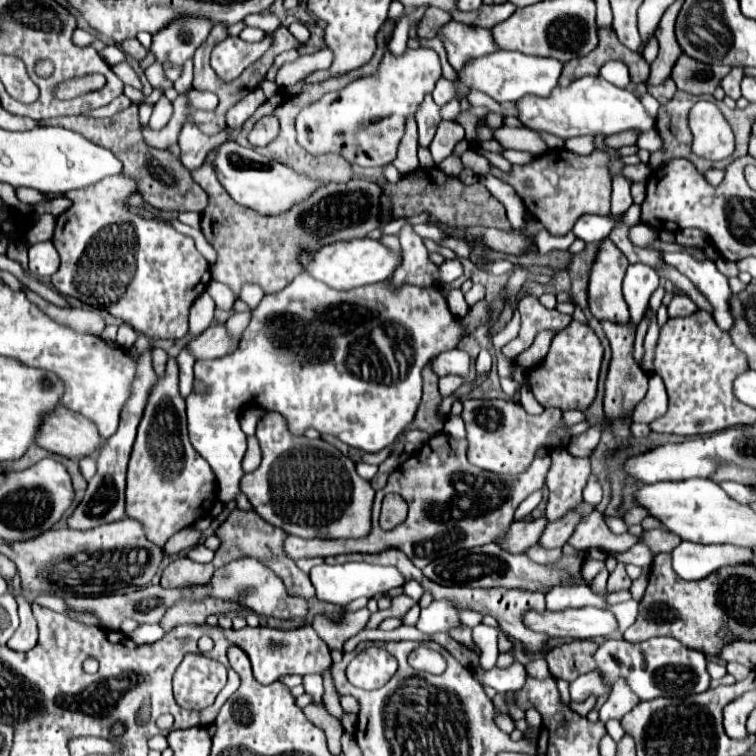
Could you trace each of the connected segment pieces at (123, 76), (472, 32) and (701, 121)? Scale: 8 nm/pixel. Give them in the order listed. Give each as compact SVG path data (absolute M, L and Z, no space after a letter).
M126 62L114 64L114 66L112 66L112 70L114 70L114 74L116 74L124 84L128 84L128 86L134 86L134 88L142 90L142 84L140 84L140 80L138 80L136 72L134 72Z
M446 22L438 36L446 48L448 62L454 70L460 70L468 58L478 58L496 50L490 30L478 30L478 26L466 26L462 22Z
M700 100L690 110L690 130L694 134L692 152L710 160L728 158L734 150L734 134L714 102Z

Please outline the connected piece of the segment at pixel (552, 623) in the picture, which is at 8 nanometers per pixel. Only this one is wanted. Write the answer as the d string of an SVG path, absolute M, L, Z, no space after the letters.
M568 608L560 612L544 610L538 614L536 610L528 610L524 614L526 626L534 632L548 634L550 638L558 638L564 642L594 638L594 636L614 636L616 634L616 618L608 610L600 608Z

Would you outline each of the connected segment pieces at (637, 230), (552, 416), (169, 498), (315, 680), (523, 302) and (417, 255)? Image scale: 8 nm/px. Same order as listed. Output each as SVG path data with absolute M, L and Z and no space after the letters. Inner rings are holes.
M638 224L638 226L632 226L630 240L636 246L648 246L648 244L652 244L652 242L658 240L658 232L652 230L652 228L648 228L646 224Z
M464 400L462 420L466 424L468 462L494 474L522 474L540 446L548 448L548 432L556 430L562 410L546 408L542 414L528 414L522 404L512 400Z
M168 360L166 376L158 380L150 394L132 448L126 478L126 516L146 528L150 542L164 546L172 534L208 516L210 500L214 502L216 494L218 484L212 468L188 440L186 406L178 392L178 366L176 360Z
M304 676L304 692L312 696L314 704L322 704L322 696L324 696L322 676Z
M524 296L520 298L518 302L518 312L520 312L520 318L522 318L522 326L520 326L520 334L508 342L504 348L502 348L502 354L504 358L510 360L510 366L512 366L512 378L518 382L518 384L526 384L526 368L518 366L514 362L514 358L518 354L522 354L522 350L528 350L538 334L538 330L554 330L554 332L560 332L564 330L570 322L572 322L572 316L566 316L566 314L560 314L558 310L548 310L540 304L538 298L534 296Z
M412 224L402 226L398 232L402 248L408 248L408 256L404 258L404 266L398 268L390 282L394 286L414 284L414 286L432 286L438 284L438 266L428 260L428 250L422 244L422 238L414 232Z

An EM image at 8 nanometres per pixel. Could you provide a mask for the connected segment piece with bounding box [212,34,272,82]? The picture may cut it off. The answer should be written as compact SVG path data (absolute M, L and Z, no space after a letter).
M270 34L260 42L244 42L242 38L226 38L212 50L212 68L222 82L236 80L252 62L256 62L272 44Z

